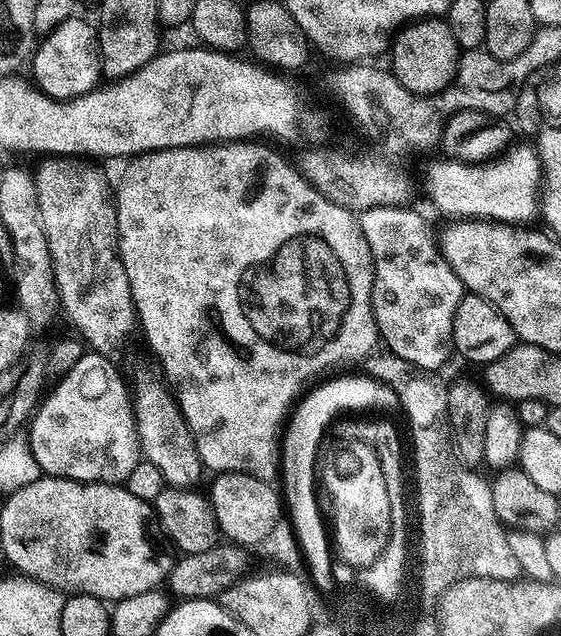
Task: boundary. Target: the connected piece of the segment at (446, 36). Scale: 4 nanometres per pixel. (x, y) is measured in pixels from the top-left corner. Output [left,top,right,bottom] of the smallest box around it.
[388,17,459,97]

